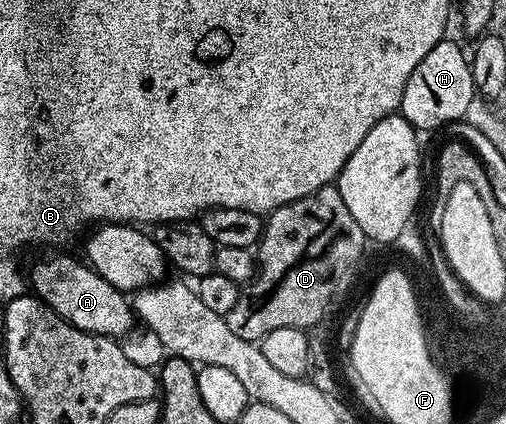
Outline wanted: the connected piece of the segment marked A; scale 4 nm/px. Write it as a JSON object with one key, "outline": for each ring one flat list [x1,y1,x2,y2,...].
{"outline":[[51,256,48,260,39,260,29,272,29,284,33,287,34,295,38,296,47,307,52,308,63,320,68,320,77,330,85,330,89,334,98,336,109,336,112,338,123,338,123,335,137,324,137,317,132,301,124,293,119,292,101,274,97,274,90,264,74,260,71,256]]}

